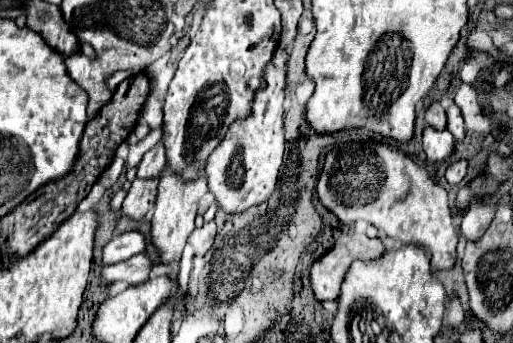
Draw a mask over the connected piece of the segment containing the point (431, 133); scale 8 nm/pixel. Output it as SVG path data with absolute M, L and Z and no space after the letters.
M427 126L423 132L423 150L425 150L429 162L439 164L455 152L455 138L449 130L437 132L431 126Z

